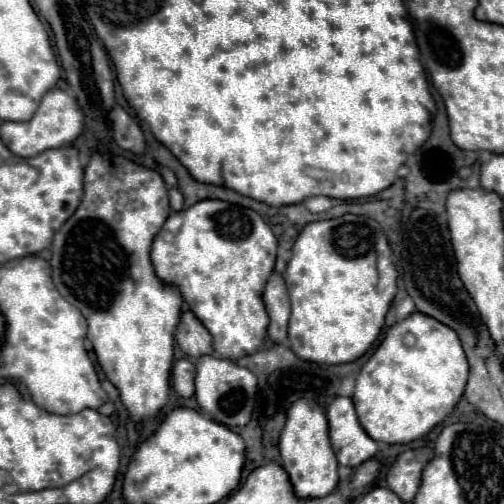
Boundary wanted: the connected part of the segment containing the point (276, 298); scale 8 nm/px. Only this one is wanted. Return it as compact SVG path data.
M276 273L270 275L262 301L270 317L268 339L272 343L284 343L288 337L286 331L288 331L288 319L290 319L290 301L288 301L288 293L286 293L286 287L280 275Z

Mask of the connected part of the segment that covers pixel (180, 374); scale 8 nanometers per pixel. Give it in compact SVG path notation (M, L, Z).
M180 359L172 369L172 387L180 397L194 395L194 361Z

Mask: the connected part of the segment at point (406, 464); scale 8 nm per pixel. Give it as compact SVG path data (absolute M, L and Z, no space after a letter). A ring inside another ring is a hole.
M428 447L400 453L386 473L388 489L394 491L402 501L412 501L420 485L420 473L430 459L432 459L432 449Z

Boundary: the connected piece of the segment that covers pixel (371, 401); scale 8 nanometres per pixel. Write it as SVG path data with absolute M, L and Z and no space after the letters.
M412 313L410 317L388 329L380 347L374 351L374 355L368 359L368 363L356 377L352 399L358 413L358 421L374 441L406 445L428 435L452 413L464 393L466 381L468 361L458 335L450 327L438 323L434 317L428 317L424 313Z

